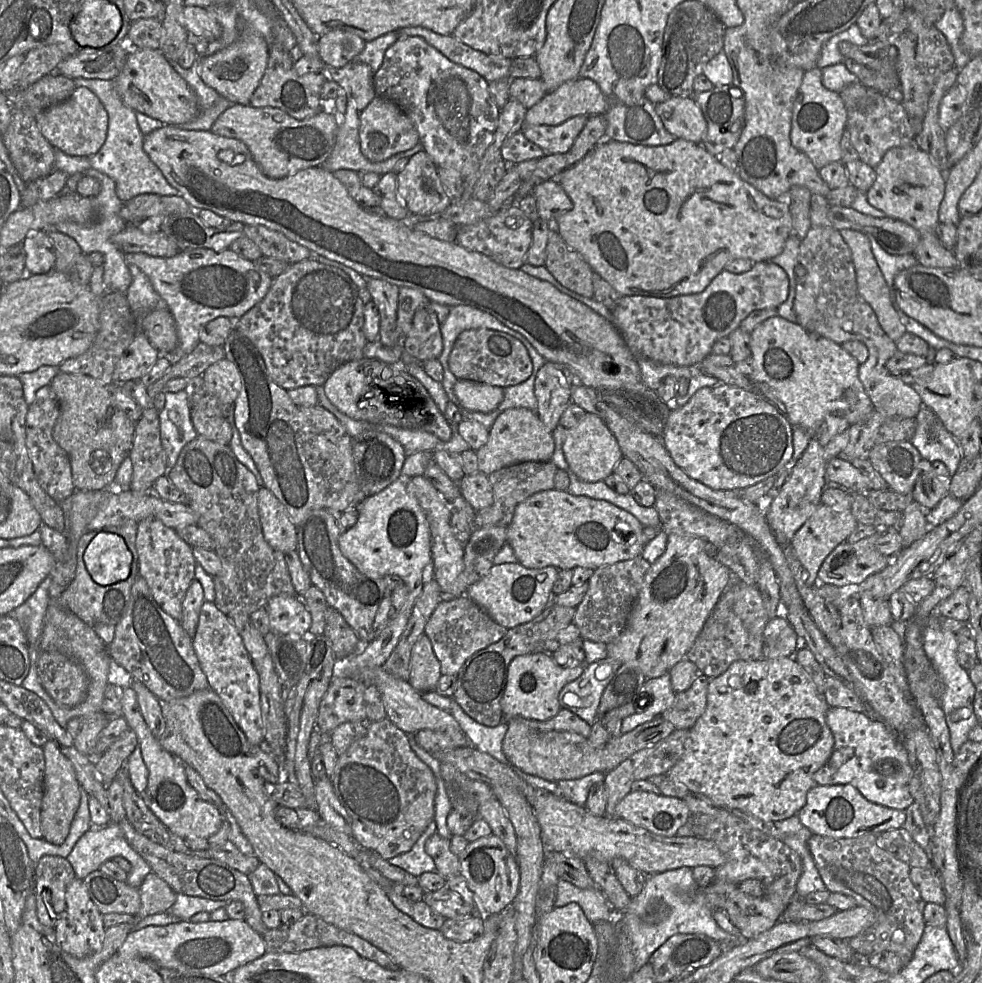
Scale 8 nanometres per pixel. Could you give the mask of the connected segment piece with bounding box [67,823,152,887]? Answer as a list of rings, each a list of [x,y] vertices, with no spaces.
[[[109,823],[101,828],[91,827],[74,845],[67,856],[67,861],[72,866],[76,878],[84,879],[91,872],[98,870],[102,863],[117,856],[123,857],[131,863],[126,883],[133,887],[139,887],[145,877],[152,872],[150,865],[127,842],[118,824]]]

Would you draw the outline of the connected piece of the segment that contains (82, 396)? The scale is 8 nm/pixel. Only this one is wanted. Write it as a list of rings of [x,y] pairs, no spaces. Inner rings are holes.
[[[62,372],[54,376],[50,386],[60,408],[59,417],[53,429],[53,437],[69,455],[76,490],[102,490],[113,486],[121,463],[129,456],[135,433],[135,423],[114,403],[111,393],[113,386],[106,386],[87,375]]]

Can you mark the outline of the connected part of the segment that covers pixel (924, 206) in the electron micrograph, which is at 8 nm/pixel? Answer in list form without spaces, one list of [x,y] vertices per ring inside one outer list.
[[[915,143],[906,147],[894,147],[885,153],[881,162],[873,169],[876,179],[865,193],[867,201],[886,217],[901,220],[918,231],[919,243],[912,253],[918,263],[933,268],[958,267],[953,250],[945,248],[937,235],[939,208],[945,193],[945,175],[930,156]]]

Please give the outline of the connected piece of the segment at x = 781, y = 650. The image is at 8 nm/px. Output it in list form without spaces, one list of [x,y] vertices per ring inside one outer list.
[[[783,614],[769,620],[764,630],[764,641],[764,654],[769,659],[794,657],[801,647],[801,639]]]

